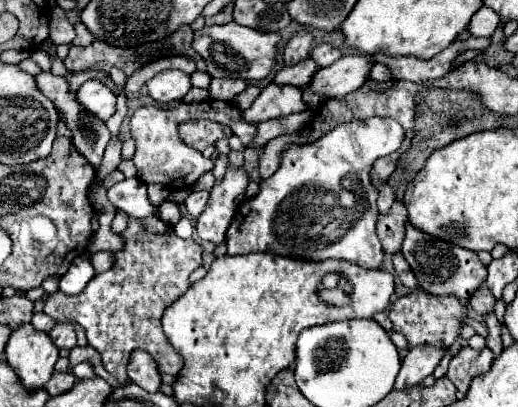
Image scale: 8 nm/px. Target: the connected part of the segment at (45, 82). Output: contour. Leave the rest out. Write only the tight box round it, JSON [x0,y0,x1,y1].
[36,73,110,169]

